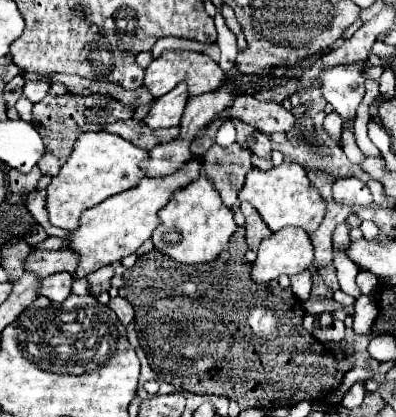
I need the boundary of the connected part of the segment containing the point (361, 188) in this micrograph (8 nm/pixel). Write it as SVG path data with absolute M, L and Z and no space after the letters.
M355 177L337 179L333 183L333 199L337 205L345 205L345 207L355 207L355 205L369 207L373 203L373 195L369 187Z

